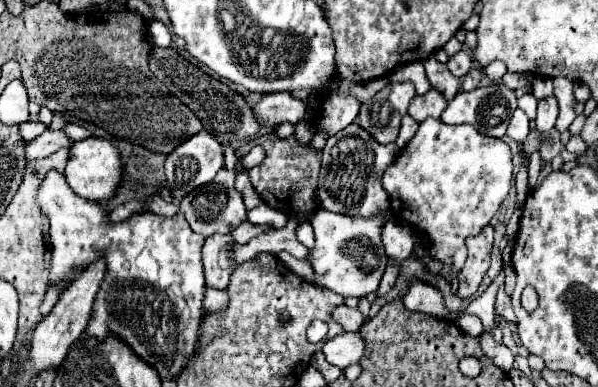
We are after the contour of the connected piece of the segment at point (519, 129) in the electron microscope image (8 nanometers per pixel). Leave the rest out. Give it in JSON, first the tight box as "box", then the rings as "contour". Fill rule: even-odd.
{"box":[507,108,529,162],"contour":[[[517,108],[517,110],[515,110],[515,114],[513,114],[513,118],[511,118],[511,122],[509,122],[507,136],[519,144],[521,162],[525,162],[525,160],[527,160],[527,156],[529,156],[529,154],[525,154],[525,148],[523,148],[523,142],[525,142],[527,134],[529,134],[529,118],[527,118],[527,114],[525,114],[523,110],[519,110],[519,108]]]}

